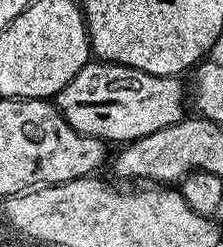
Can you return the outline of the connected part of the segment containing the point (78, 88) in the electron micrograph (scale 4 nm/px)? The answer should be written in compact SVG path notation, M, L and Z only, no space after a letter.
M91 60L61 88L53 102L77 132L102 138L108 144L126 144L183 121L185 86L183 90L179 81L175 76L153 76L116 62Z

